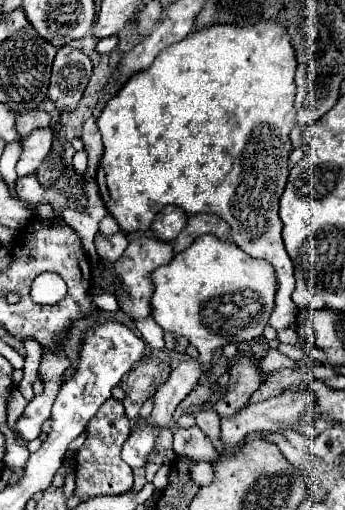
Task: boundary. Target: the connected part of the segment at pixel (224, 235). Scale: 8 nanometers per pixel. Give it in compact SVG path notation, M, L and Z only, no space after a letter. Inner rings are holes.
M190 214L186 228L174 240L174 252L182 252L202 234L214 234L224 242L232 242L232 228L216 214Z

